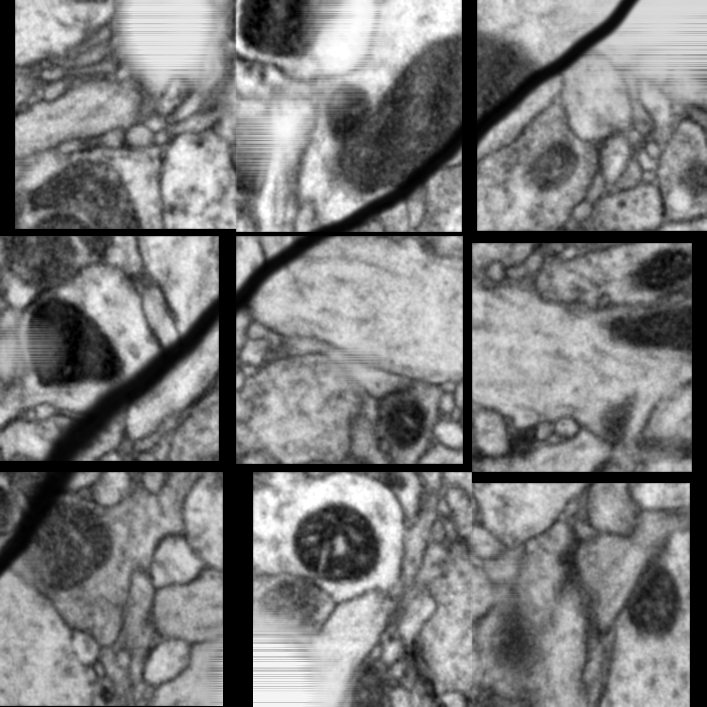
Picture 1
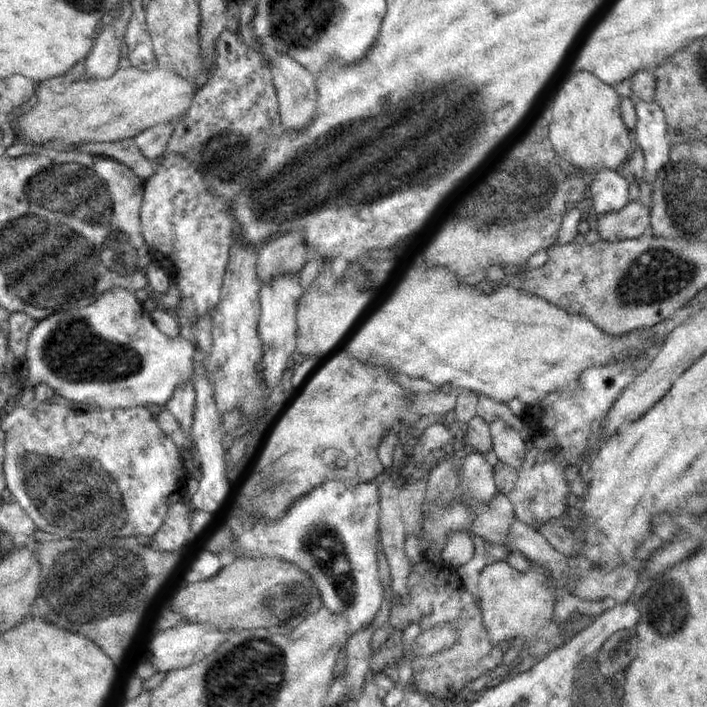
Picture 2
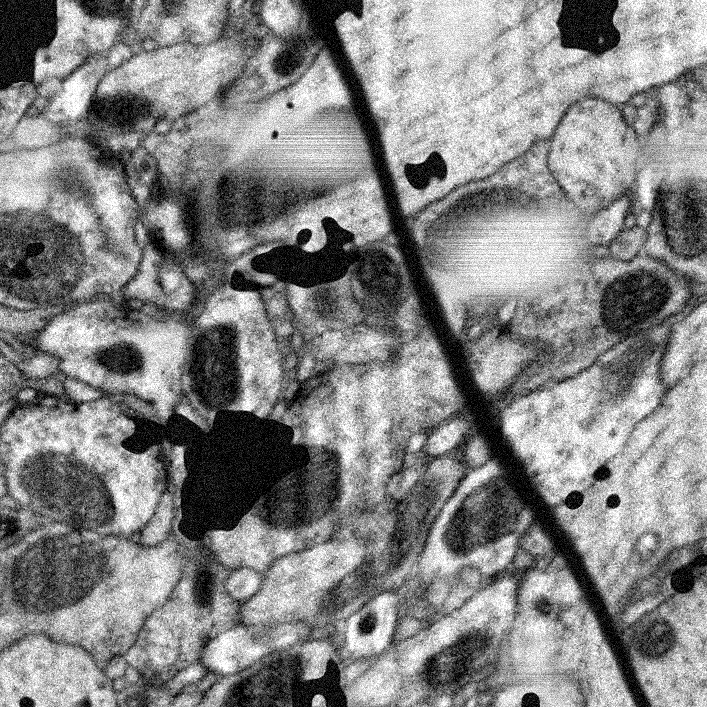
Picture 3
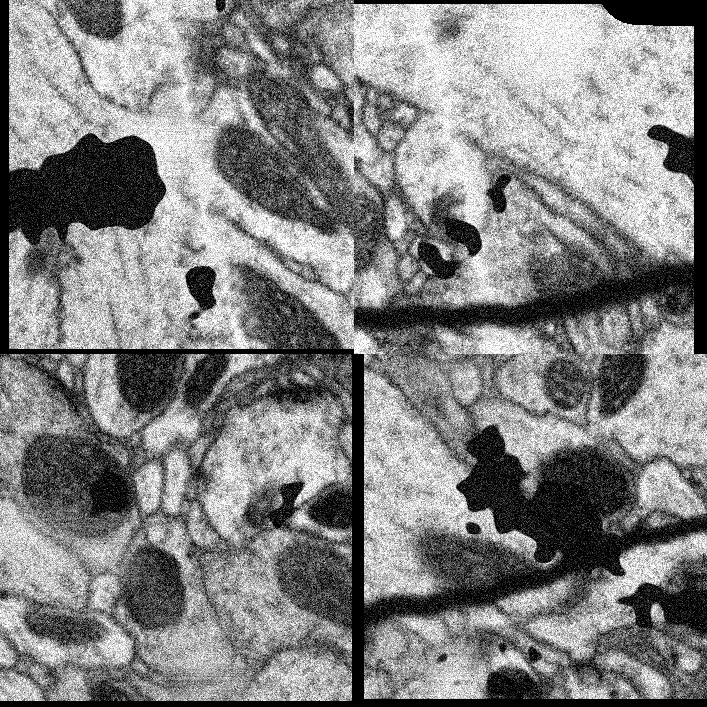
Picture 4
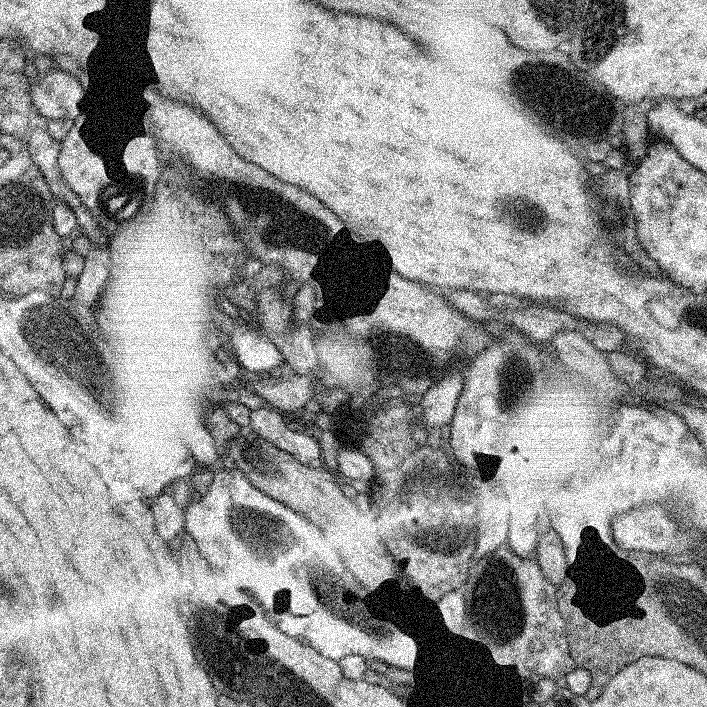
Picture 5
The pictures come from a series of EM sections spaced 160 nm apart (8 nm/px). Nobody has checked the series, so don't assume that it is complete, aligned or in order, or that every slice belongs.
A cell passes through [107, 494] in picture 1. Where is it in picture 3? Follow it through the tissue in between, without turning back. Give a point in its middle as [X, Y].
[155, 534]

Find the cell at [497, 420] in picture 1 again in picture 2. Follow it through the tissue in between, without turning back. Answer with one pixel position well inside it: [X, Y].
[507, 443]

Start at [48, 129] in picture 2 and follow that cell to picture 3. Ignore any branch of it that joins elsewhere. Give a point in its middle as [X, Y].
[174, 81]

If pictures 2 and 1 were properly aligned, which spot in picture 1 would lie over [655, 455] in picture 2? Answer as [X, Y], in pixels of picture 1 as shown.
[646, 464]

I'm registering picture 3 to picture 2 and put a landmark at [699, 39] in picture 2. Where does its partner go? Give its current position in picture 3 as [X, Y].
[706, 53]

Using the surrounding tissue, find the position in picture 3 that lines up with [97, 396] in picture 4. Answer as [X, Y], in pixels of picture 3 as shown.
[266, 407]

